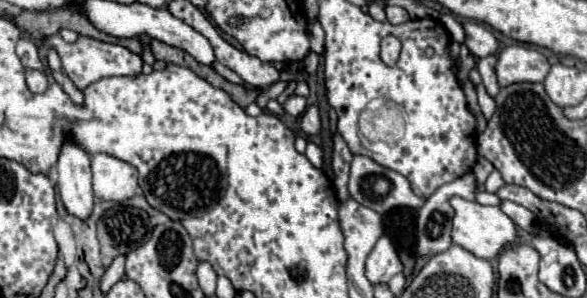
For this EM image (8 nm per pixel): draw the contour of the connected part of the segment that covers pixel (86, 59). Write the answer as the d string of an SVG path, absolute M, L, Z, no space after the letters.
M54 35L46 41L48 45L54 45L58 49L58 55L62 59L62 69L78 89L84 89L102 77L118 77L118 75L130 77L130 75L142 73L142 57L128 51L122 45L110 45L110 43L90 39L90 37L78 37L76 43L66 43L60 35Z

